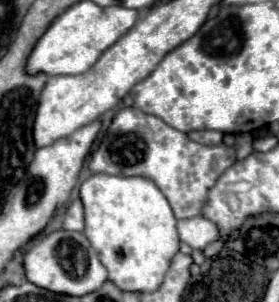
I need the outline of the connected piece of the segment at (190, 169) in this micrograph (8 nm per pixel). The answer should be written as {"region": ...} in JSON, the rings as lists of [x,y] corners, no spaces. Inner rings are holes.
{"region":[[[124,107],[112,121],[108,135],[102,139],[98,149],[92,153],[88,163],[92,173],[106,175],[142,175],[152,179],[158,189],[166,195],[176,219],[190,219],[200,215],[206,189],[236,161],[232,147],[216,145],[208,147],[188,139],[186,133],[166,125],[160,117],[148,115],[136,107]]]}

